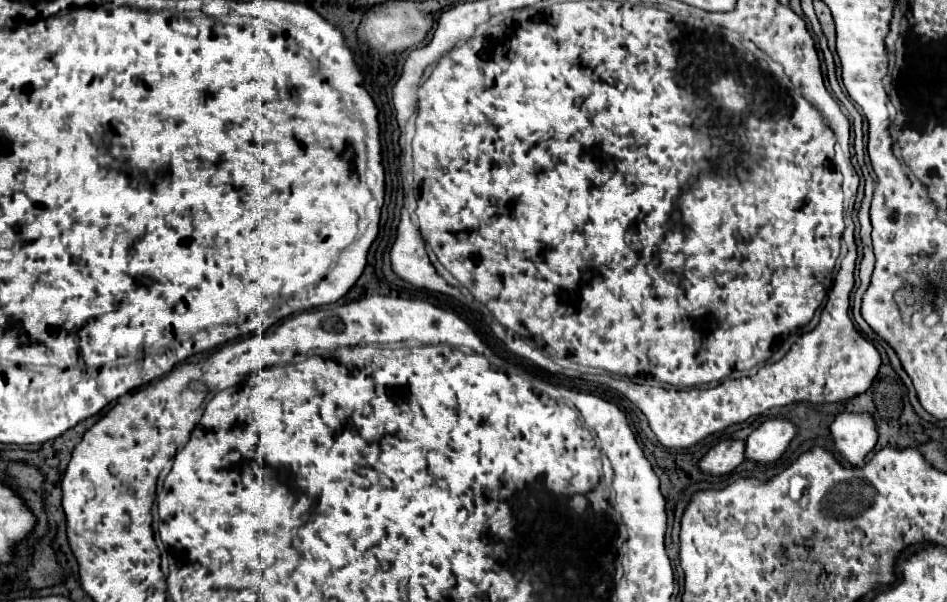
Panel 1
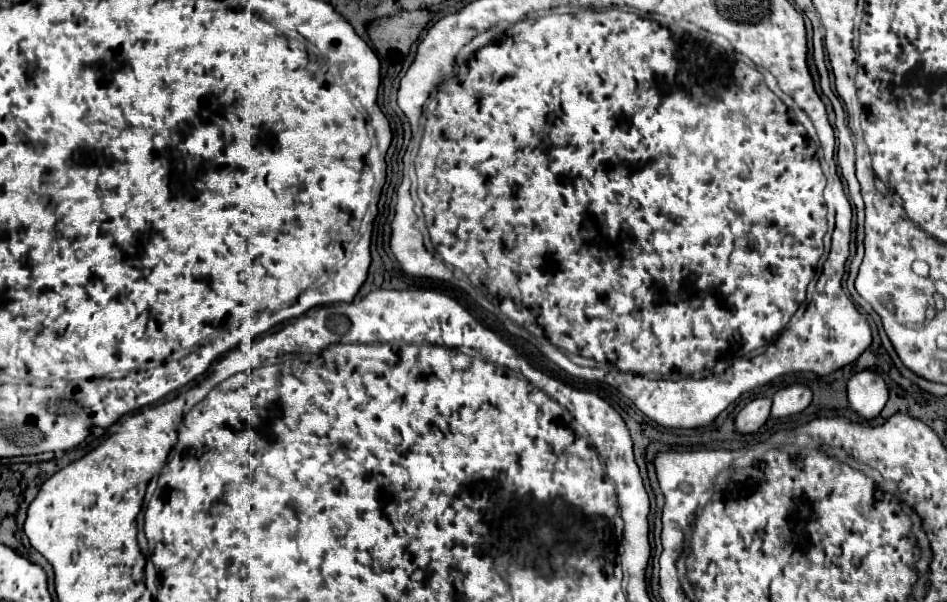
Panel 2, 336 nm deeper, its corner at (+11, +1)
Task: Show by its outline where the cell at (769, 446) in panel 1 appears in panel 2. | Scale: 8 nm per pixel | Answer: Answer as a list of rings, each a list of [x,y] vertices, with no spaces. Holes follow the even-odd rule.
[[[804,385],[784,387],[784,389],[776,391],[776,395],[772,399],[770,417],[782,419],[782,417],[802,413],[810,405],[810,401],[812,401],[812,391],[808,387],[804,387]]]

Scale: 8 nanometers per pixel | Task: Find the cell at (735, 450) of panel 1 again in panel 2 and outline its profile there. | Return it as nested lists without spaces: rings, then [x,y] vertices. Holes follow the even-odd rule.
[[[754,399],[752,403],[748,403],[734,419],[734,429],[736,433],[740,435],[748,435],[748,433],[754,433],[758,431],[764,421],[768,419],[770,415],[770,407],[772,407],[772,401],[770,399]]]

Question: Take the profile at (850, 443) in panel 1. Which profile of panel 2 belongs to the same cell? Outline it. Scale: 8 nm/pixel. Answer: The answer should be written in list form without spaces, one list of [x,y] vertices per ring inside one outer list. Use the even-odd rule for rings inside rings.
[[[874,371],[856,373],[848,381],[848,403],[858,417],[866,421],[876,419],[884,409],[886,401],[888,401],[886,383],[882,383],[882,377],[878,377]]]

